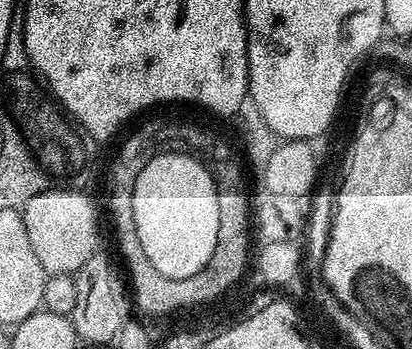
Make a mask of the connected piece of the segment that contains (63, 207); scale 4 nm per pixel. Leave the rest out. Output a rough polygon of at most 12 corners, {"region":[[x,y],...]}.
{"region":[[49,189],[21,210],[51,273],[99,252],[89,192]]}

